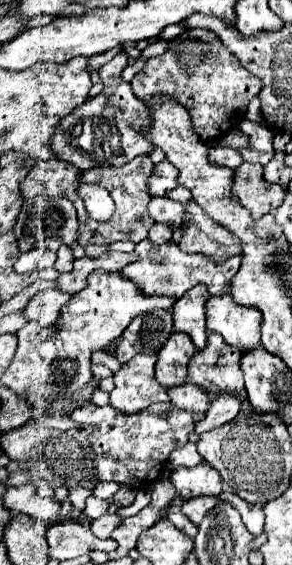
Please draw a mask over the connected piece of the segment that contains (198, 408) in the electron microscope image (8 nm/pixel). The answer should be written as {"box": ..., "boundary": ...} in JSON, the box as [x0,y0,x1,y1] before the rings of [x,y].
{"box":[167,383,209,421],"boundary":[[[193,383],[173,387],[167,391],[167,395],[169,395],[171,403],[177,405],[179,409],[191,409],[195,421],[201,421],[201,417],[205,417],[207,409],[209,409],[207,393],[203,389],[197,389],[197,385],[193,385]]]}

